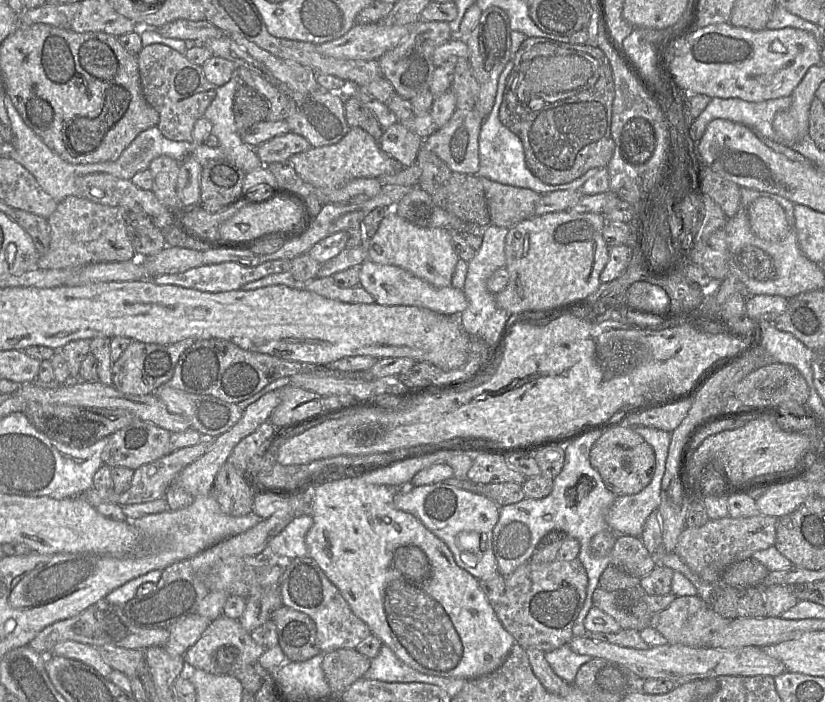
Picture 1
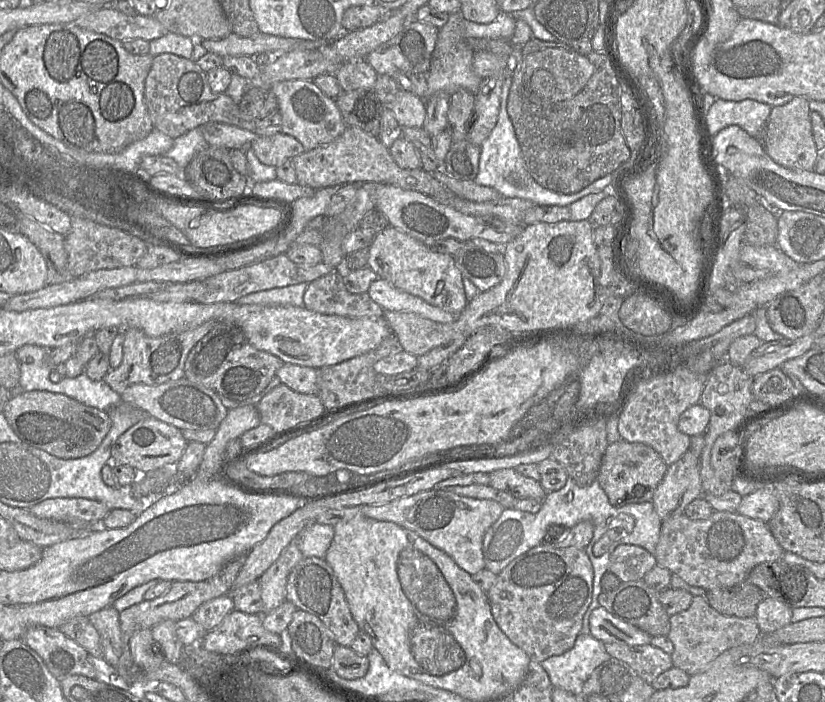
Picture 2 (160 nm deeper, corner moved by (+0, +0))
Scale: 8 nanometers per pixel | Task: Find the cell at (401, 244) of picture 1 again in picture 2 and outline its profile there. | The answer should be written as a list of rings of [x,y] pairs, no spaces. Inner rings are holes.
[[[392,226],[375,235],[368,247],[367,267],[396,288],[452,314],[458,315],[468,303],[462,274],[455,266],[453,256],[434,252]]]

